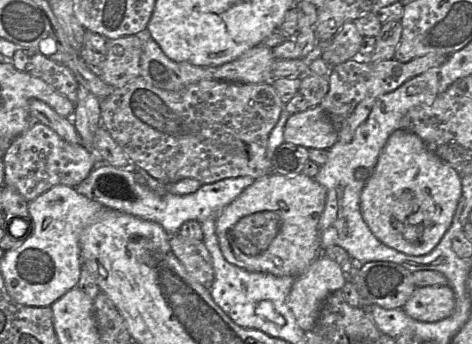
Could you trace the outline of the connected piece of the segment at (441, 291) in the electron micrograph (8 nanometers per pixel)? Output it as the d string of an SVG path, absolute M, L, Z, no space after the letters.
M425 286L416 287L402 309L414 320L437 322L449 317L454 307L454 292L449 286Z

